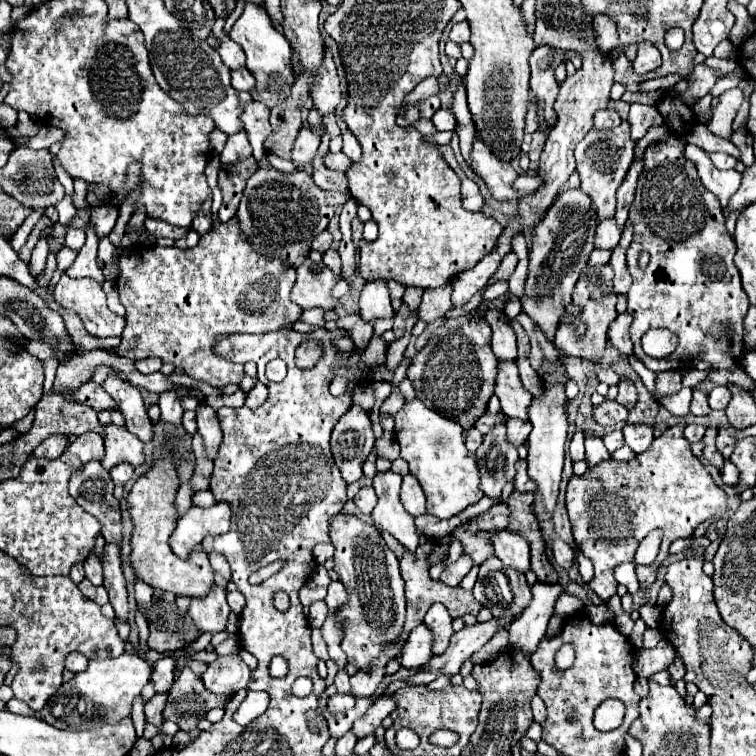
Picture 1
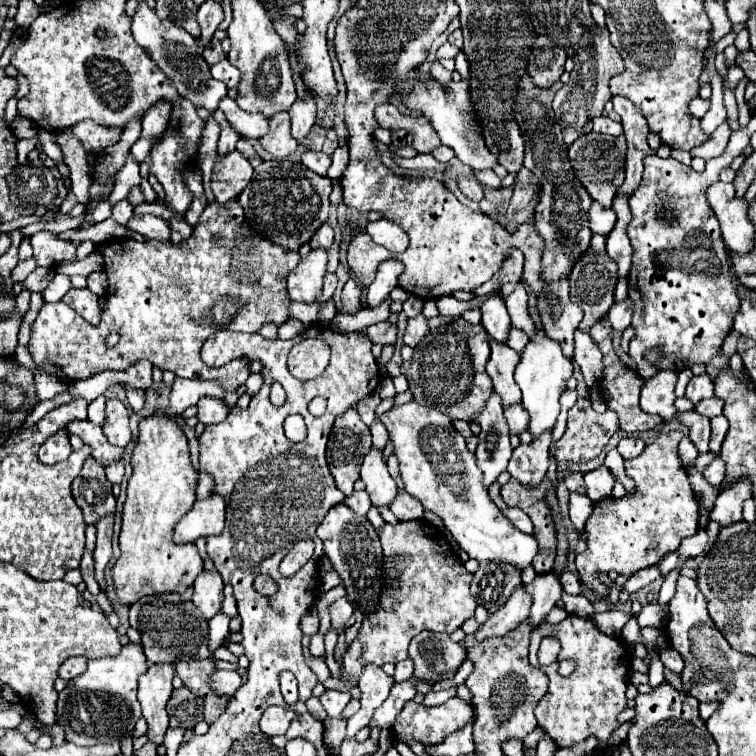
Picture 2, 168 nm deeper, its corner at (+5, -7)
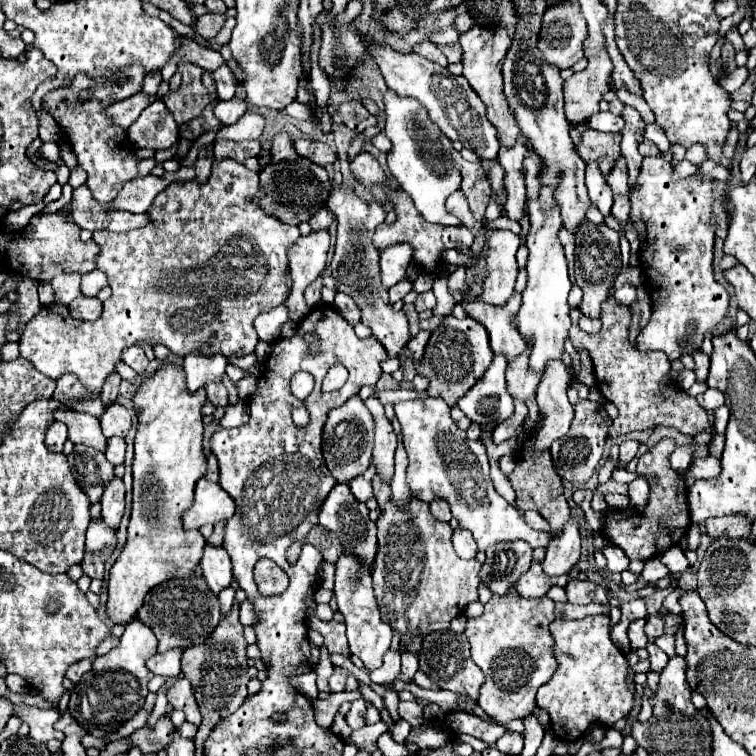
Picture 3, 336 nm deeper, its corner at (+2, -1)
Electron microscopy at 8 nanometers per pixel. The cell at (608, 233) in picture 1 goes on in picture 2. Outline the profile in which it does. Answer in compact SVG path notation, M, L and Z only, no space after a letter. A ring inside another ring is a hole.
M593 202L591 204L591 210L589 210L589 224L591 224L591 232L599 232L599 234L609 234L615 226L615 212L613 210L607 210L603 206L599 206L599 202Z

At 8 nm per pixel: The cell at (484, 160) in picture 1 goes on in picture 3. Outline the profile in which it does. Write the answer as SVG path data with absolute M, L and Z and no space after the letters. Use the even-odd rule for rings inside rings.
M370 46L370 54L376 58L376 64L380 66L380 72L392 92L398 96L410 96L416 98L428 112L430 120L440 126L440 130L454 142L462 140L466 146L470 146L480 160L496 160L498 156L498 138L494 124L486 118L486 106L480 100L480 96L472 90L472 86L466 82L464 76L454 76L448 72L448 68L442 68L436 62L430 62L418 54L400 54L392 50L390 46Z

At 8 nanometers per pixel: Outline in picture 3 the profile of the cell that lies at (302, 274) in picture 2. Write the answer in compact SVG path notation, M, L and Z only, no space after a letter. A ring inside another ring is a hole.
M326 230L312 232L310 236L300 236L296 244L290 246L290 276L292 276L292 292L286 300L290 314L294 320L304 318L310 308L304 302L304 290L324 272L326 256L328 256L330 236Z

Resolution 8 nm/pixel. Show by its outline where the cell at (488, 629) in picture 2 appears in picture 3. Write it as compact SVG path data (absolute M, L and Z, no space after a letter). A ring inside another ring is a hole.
M532 564L528 572L524 572L516 586L514 592L522 598L542 598L550 590L550 586L566 586L568 576L558 576L558 580L546 580L546 574L542 572L542 564Z

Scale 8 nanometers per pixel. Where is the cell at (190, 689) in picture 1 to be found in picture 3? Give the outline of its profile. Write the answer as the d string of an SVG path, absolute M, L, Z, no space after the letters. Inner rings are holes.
M178 678L176 684L166 692L168 702L174 710L182 710L186 714L186 720L192 724L200 724L200 710L192 692L192 686L186 678Z

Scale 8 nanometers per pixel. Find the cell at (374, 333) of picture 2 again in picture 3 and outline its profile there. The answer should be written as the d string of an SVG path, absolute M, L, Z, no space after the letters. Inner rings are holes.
M334 188L328 196L328 208L338 222L338 240L332 258L332 276L338 282L338 290L350 294L362 310L362 324L372 330L372 334L382 342L388 356L394 358L408 342L408 320L404 312L394 312L388 304L386 288L378 280L378 250L372 246L372 234L378 224L384 222L386 212L378 202L360 200L350 188Z

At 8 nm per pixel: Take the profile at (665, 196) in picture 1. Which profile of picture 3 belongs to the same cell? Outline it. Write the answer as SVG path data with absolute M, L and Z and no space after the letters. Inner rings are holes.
M650 156L650 158L644 158L642 162L642 168L640 168L640 174L638 174L638 180L634 184L634 188L630 188L630 202L632 202L632 210L630 210L630 222L634 226L634 230L638 232L640 236L640 268L642 268L642 276L644 276L644 288L646 292L650 294L652 298L652 318L648 322L648 326L638 334L636 338L636 348L642 350L642 352L648 352L648 350L660 350L668 356L670 362L678 360L682 354L694 354L700 346L702 346L702 340L708 332L714 332L714 328L726 318L726 312L728 312L728 306L730 306L730 294L726 292L726 288L716 282L714 278L714 266L712 266L712 260L714 260L714 238L716 238L716 216L712 212L712 204L714 204L714 180L708 178L708 176L700 176L700 174L692 174L688 178L682 178L682 180L674 180L674 164L672 162L666 162L664 158L660 156ZM688 326L694 328L692 334L688 334ZM682 340L682 342L680 342Z

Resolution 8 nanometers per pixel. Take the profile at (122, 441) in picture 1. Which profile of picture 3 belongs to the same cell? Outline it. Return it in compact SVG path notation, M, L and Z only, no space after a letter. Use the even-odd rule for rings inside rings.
M58 410L54 412L54 418L68 426L68 440L74 444L86 444L100 452L106 450L106 436L102 436L98 418L74 410Z

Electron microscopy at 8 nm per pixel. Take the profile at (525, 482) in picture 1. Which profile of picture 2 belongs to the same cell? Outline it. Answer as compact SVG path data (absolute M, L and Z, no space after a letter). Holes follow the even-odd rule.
M543 434L543 438L537 438L529 444L519 444L513 450L511 462L507 466L507 472L519 480L525 486L537 486L549 468L549 446L551 446L551 434Z

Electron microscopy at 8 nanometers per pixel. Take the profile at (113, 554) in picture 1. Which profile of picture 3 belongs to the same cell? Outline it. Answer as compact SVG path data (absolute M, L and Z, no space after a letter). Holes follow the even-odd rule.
M120 478L110 480L104 488L104 496L100 500L102 504L102 522L110 528L120 526L120 518L124 514L124 484Z

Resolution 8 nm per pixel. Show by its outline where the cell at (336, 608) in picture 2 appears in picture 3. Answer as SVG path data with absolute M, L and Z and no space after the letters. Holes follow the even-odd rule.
M346 552L336 562L336 584L334 596L338 600L338 610L344 614L346 622L346 636L350 644L350 652L356 654L369 671L382 666L382 656L388 652L392 642L392 628L384 624L381 619L374 592L372 592L372 578L370 572L362 572L362 564L354 560L354 556L346 556Z

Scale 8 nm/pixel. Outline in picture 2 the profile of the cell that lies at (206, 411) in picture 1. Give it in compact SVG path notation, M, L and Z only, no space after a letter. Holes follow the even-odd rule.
M203 396L199 402L197 402L197 418L199 422L203 422L205 426L209 424L217 424L217 422L223 422L229 414L229 406L221 400L221 398L213 398L213 396Z

